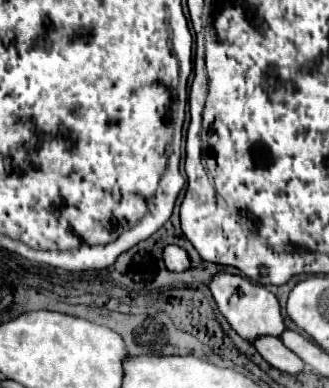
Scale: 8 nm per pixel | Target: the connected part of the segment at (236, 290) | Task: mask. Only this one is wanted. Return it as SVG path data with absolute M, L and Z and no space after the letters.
M221 271L221 273L217 273L215 277L209 279L207 289L211 291L211 297L213 297L215 305L219 307L221 315L229 321L229 325L243 339L253 341L253 339L257 339L261 335L275 335L275 337L279 337L285 331L285 323L283 323L283 317L281 317L279 301L263 285L251 283L249 279L245 279L241 275L233 275L233 273Z

